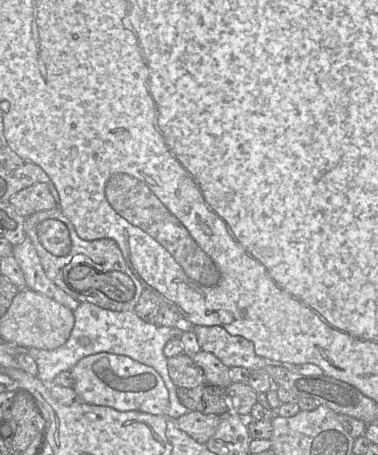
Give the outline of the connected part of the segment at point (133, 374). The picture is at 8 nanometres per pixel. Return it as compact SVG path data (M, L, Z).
M101 352L86 356L71 369L73 389L83 403L112 407L119 411L137 410L167 417L169 393L160 374L129 356Z

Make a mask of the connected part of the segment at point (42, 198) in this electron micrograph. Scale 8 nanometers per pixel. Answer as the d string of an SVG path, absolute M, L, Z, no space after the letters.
M35 183L14 194L9 200L14 209L23 217L57 207L48 184Z

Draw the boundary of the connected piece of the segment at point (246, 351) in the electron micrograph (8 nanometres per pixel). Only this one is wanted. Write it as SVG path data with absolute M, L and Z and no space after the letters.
M189 326L195 333L201 350L212 353L227 367L243 367L249 371L263 369L269 363L256 354L251 341L229 334L223 327Z

